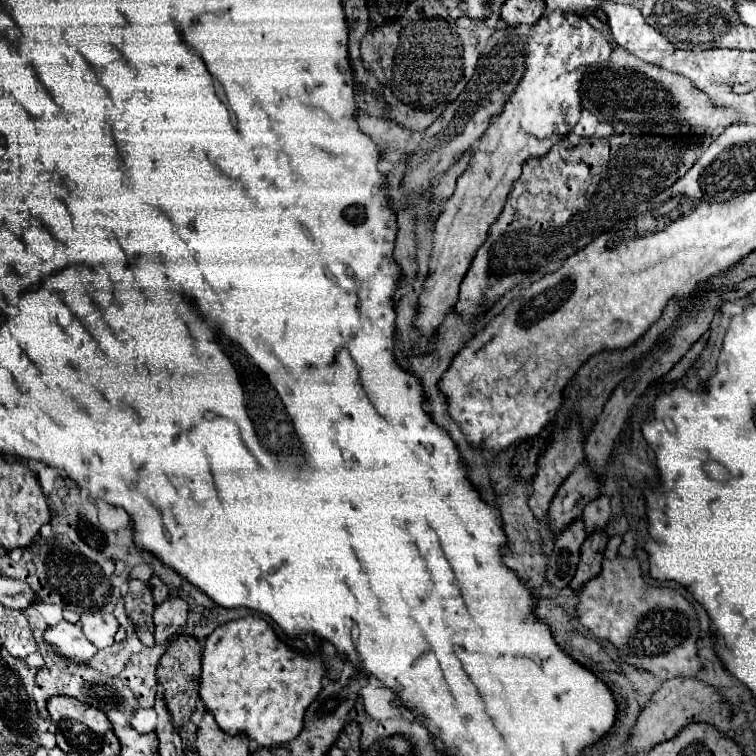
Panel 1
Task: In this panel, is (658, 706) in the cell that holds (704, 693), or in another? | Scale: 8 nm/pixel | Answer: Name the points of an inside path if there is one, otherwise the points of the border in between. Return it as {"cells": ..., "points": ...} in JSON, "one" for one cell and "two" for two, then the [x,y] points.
{"cells":"one","points":[[680,702]]}

